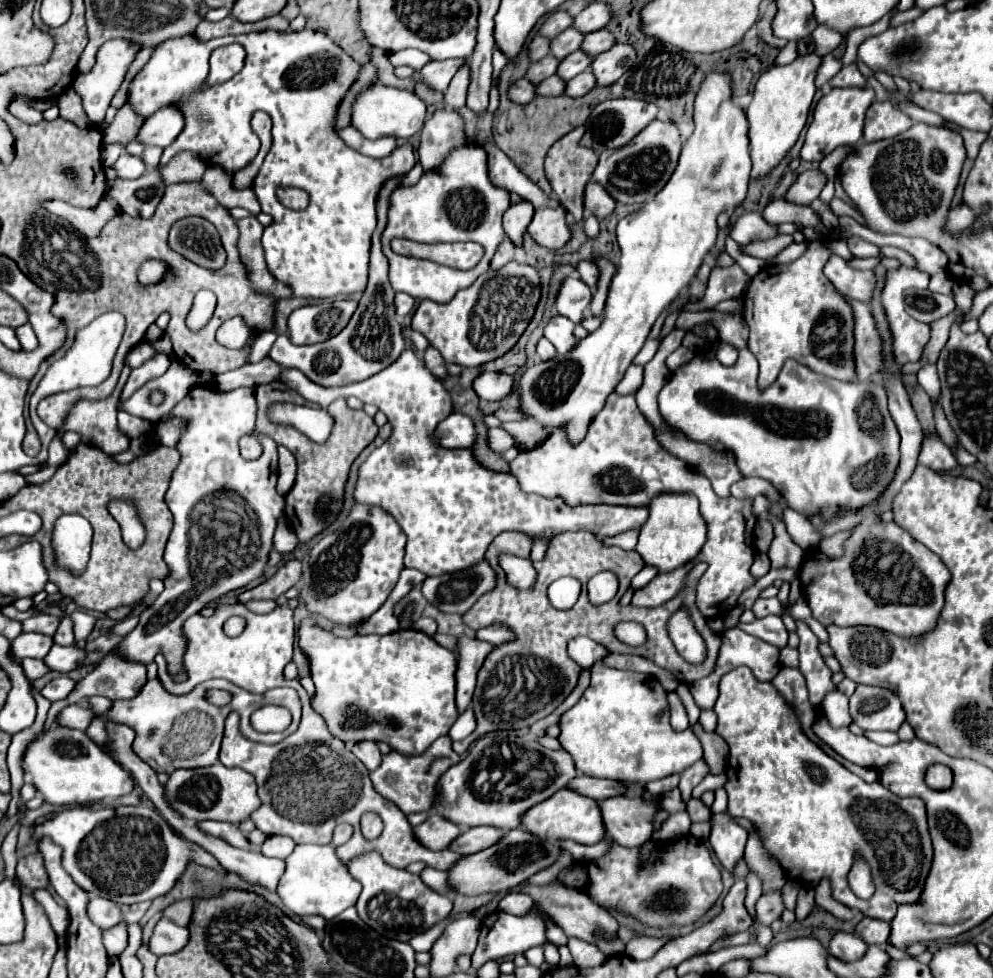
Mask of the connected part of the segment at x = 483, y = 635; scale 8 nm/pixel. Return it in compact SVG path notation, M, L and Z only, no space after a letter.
M487 626L487 628L477 630L475 638L485 640L485 642L491 642L495 646L495 644L501 644L505 640L511 640L513 638L513 632L509 628L505 628L505 626Z

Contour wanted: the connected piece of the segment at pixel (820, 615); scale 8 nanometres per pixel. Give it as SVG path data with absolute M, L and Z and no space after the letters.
M879 498L855 510L855 514L863 516L863 520L851 528L849 538L843 544L843 556L831 558L823 554L819 548L807 550L805 566L801 568L799 580L803 584L803 596L807 598L807 606L815 614L815 618L823 626L873 626L885 632L893 632L897 636L921 636L931 632L937 626L937 618L945 604L945 588L951 582L951 574L947 566L941 562L937 554L917 542L907 530L899 528L893 520L883 522L875 514L879 506Z

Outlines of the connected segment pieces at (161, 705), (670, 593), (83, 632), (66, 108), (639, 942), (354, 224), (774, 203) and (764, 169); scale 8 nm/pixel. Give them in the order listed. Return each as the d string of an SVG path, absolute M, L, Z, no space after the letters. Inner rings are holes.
M147 680L147 684L143 686L143 690L131 698L131 700L117 700L113 702L113 708L99 716L99 718L93 718L91 726L87 728L87 736L97 742L99 746L107 748L107 734L105 734L105 720L111 718L119 724L127 724L135 730L135 742L133 742L133 750L135 754L147 762L153 770L157 772L171 772L171 770L177 770L177 768L199 768L199 766L211 766L217 762L217 756L219 756L219 748L221 748L221 734L223 734L223 722L227 718L227 714L235 710L237 714L241 714L241 734L247 736L249 740L253 742L265 742L265 744L277 744L281 742L283 738L291 736L297 728L299 728L299 720L301 720L301 702L299 702L299 696L293 688L275 688L275 690L269 690L261 696L257 694L251 694L227 680L207 680L199 686L195 686L189 694L183 694L183 696L175 696L171 692L167 692L163 688L163 684L159 684L159 680ZM209 688L221 688L221 690L229 690L233 692L233 700L231 704L227 706L209 706L203 698L205 690ZM265 704L275 704L275 706L285 706L291 714L293 714L293 722L291 726L281 732L281 734L261 734L257 730L253 730L251 722L249 722L249 716L265 706Z
M687 562L675 570L669 570L669 572L661 572L657 574L647 586L639 588L635 594L633 594L633 600L631 604L633 606L659 606L663 602L667 602L669 598L673 598L685 578L685 574L691 570L693 562Z
M71 612L69 618L73 620L73 632L75 632L75 640L85 640L89 636L89 632L95 626L95 618L89 616L87 612Z
M67 88L65 94L59 98L59 118L65 118L65 120L73 122L79 128L87 128L89 126L89 118L83 112L81 98L75 94L73 88Z
M641 936L641 938L635 938L635 940L631 940L629 944L627 944L627 956L631 956L631 958L635 958L635 960L647 960L647 958L651 958L663 944L665 944L667 940L665 938L645 938L645 936Z
M265 30L265 32L251 32L241 36L213 38L209 42L201 42L193 34L187 34L183 38L169 38L167 42L161 42L155 46L147 66L143 66L143 70L131 82L127 104L133 108L135 114L143 118L151 116L157 108L161 108L167 102L181 102L181 108L185 114L185 128L177 136L173 146L165 148L161 156L161 166L167 166L171 158L175 158L179 152L193 152L209 166L221 166L229 174L235 174L257 156L260 148L260 140L249 126L253 112L265 110L267 114L273 116L273 146L254 180L253 189L261 204L261 210L273 218L273 222L265 226L263 238L261 238L269 274L279 282L287 282L287 286L293 290L293 296L297 298L321 300L321 298L333 298L333 296L359 294L365 290L371 234L377 224L377 218L375 218L377 192L387 178L397 174L407 174L415 164L415 154L411 144L397 147L393 154L385 158L371 158L349 148L335 134L333 118L335 118L337 104L345 96L357 72L359 72L359 64L321 32ZM231 42L241 44L247 52L243 70L231 80L227 80L225 84L203 88L203 82L209 72L211 52ZM278 187L307 190L311 196L309 206L303 212L285 208L277 200Z
M785 196L781 198L773 198L767 208L763 210L763 218L775 226L789 222L789 220L799 220L803 226L817 226L821 220L817 214L813 214L811 208L803 208L797 206L789 200L785 200Z
M811 52L805 56L797 56L797 60L787 66L773 66L759 76L755 90L753 90L753 102L747 108L749 140L751 140L749 148L751 148L751 160L753 160L751 178L753 180L763 178L773 168L777 168L779 162L795 146L807 122L809 106L815 96L815 70L819 62L821 58L815 52Z

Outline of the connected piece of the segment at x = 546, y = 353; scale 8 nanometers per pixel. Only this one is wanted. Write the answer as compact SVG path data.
M541 338L539 344L537 344L537 354L541 356L541 360L549 360L549 358L555 356L555 348L547 338Z

